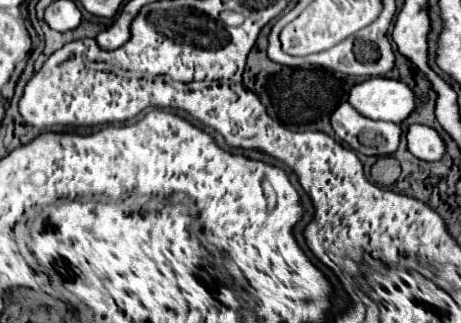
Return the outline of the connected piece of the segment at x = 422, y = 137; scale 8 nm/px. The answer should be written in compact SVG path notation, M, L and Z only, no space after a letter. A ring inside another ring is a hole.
M411 125L407 131L407 149L421 161L437 161L445 153L443 139L427 125Z

